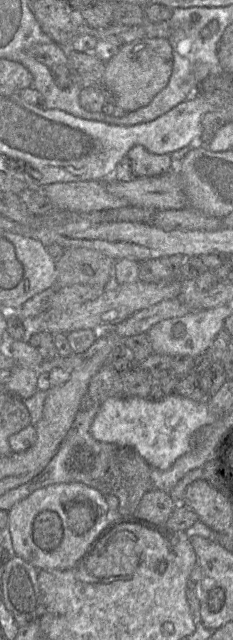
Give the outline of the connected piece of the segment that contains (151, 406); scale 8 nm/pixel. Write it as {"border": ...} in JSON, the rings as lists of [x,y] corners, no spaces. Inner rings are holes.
{"border":[[[176,393],[166,395],[160,401],[122,395],[100,404],[90,431],[95,440],[133,447],[151,468],[167,470],[193,448],[194,434],[216,419],[206,401],[194,401]]]}

